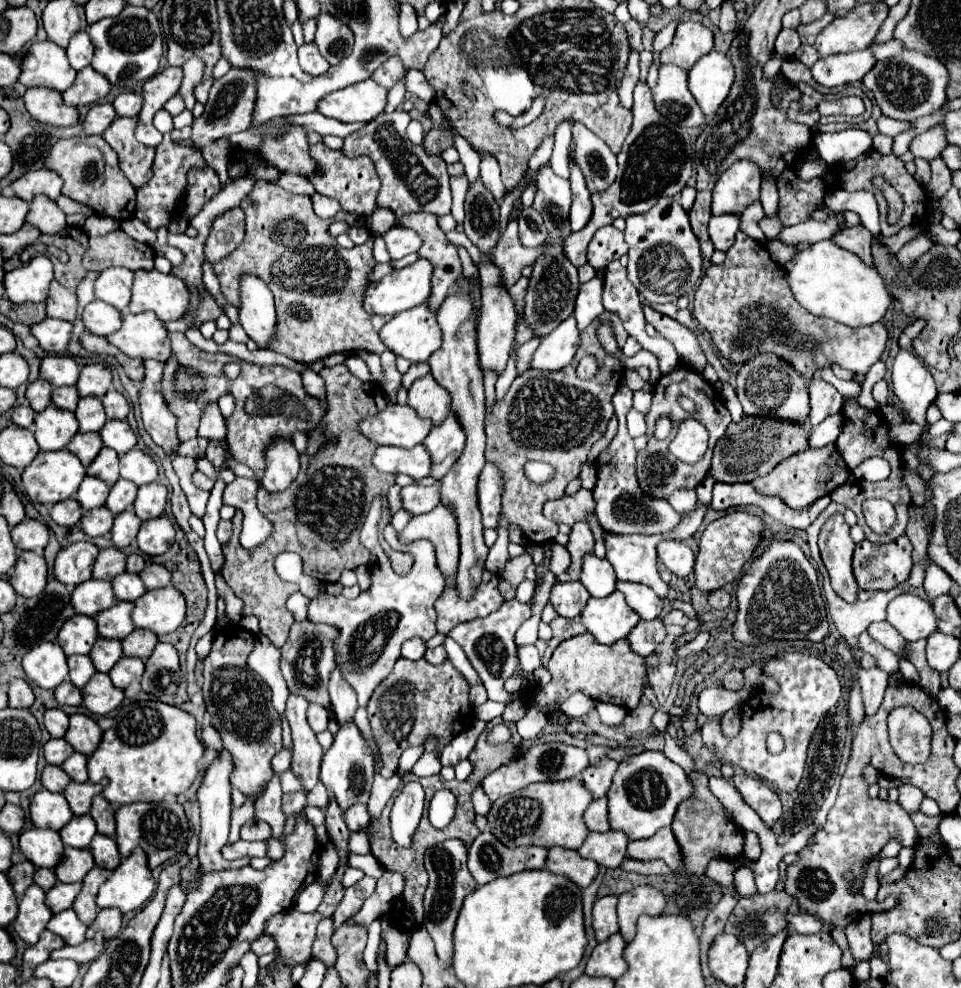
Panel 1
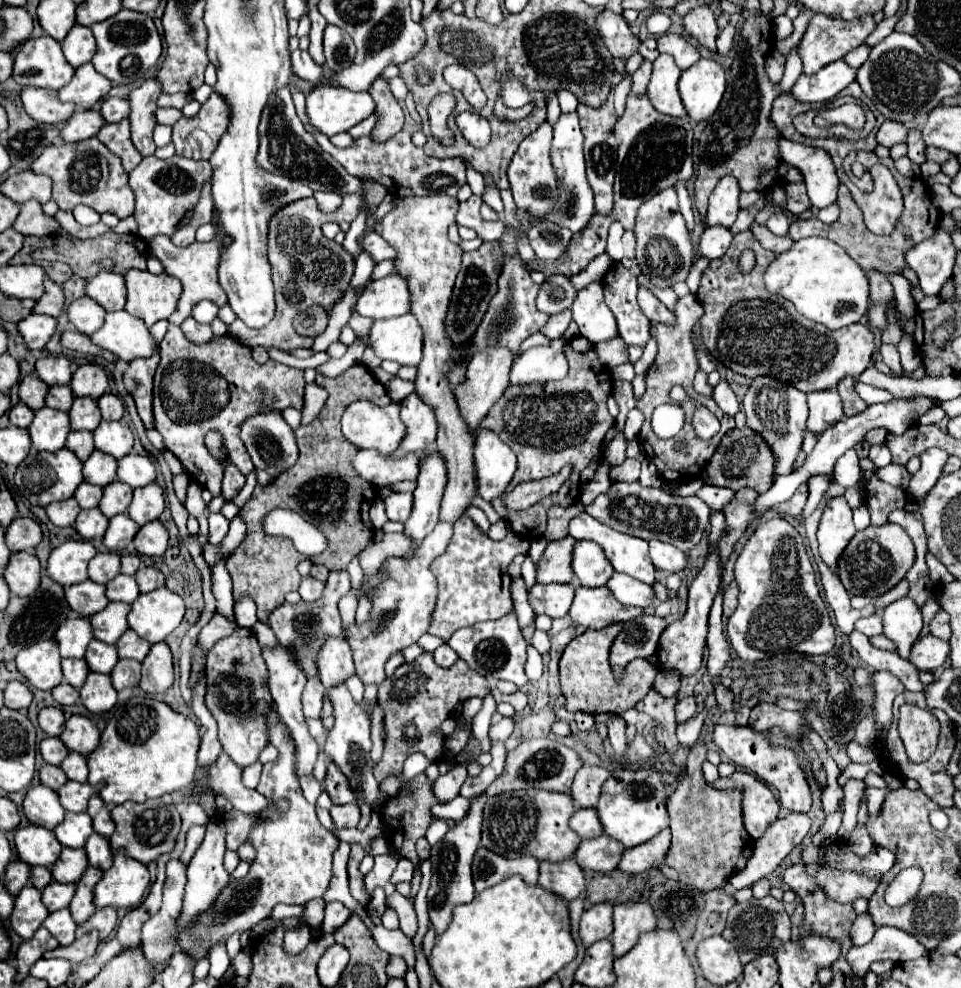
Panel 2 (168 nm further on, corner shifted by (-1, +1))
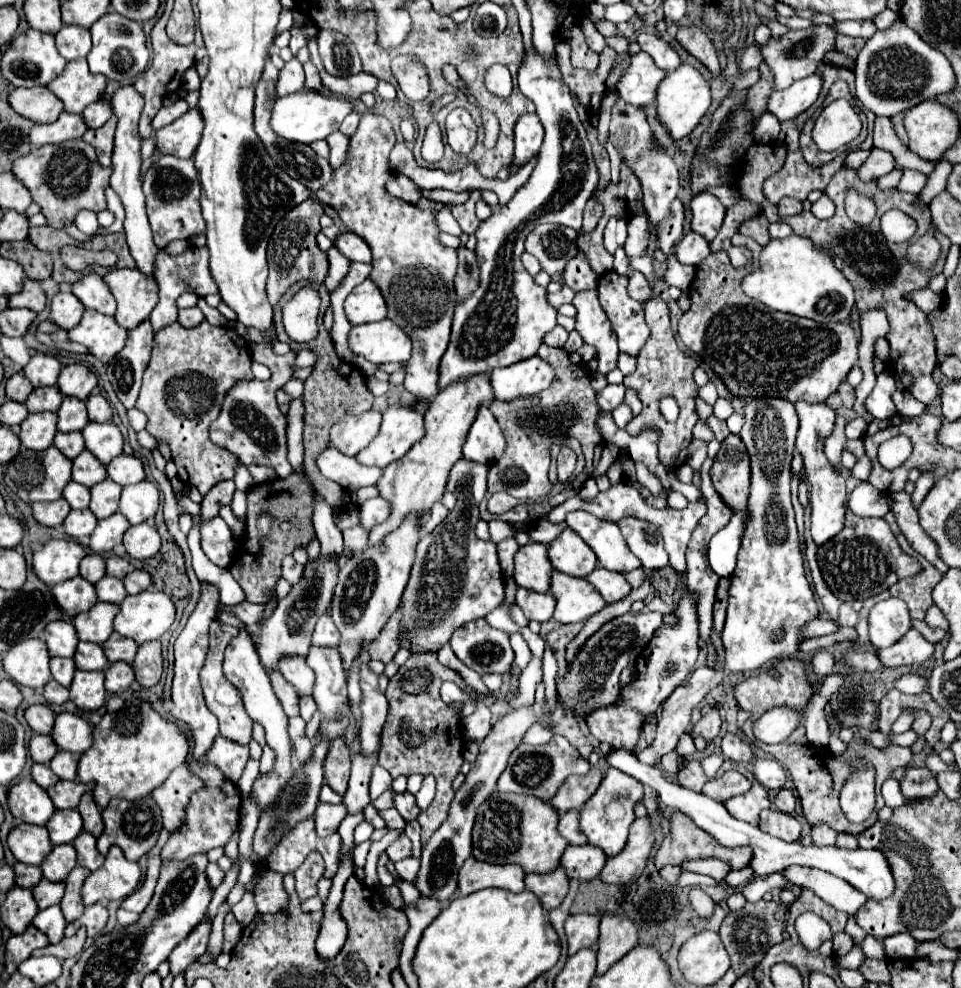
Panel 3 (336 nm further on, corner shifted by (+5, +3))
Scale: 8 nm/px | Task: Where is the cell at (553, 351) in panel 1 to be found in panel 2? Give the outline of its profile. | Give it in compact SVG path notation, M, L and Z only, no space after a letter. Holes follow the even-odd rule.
M552 339L550 345L538 345L514 359L510 383L546 383L566 377L568 363L564 355L566 339Z

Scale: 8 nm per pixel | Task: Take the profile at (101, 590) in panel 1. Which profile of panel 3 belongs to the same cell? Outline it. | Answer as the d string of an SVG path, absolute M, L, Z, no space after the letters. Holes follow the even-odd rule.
M74 577L74 579L54 585L52 593L60 609L64 609L64 613L70 617L76 617L82 611L88 611L98 601L94 593L94 585L84 581L82 577Z

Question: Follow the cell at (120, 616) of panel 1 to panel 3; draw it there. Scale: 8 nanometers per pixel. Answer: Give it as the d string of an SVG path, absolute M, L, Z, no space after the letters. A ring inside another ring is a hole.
M96 603L90 611L74 617L74 627L80 641L92 639L108 639L112 633L112 621L118 613L118 605L114 603Z

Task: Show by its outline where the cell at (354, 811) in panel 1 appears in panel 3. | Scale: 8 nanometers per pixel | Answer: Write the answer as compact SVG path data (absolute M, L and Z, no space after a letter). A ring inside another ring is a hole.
M318 803L316 813L314 813L314 821L316 821L316 833L320 837L328 837L332 833L338 831L340 821L346 817L344 805L326 805L326 803Z

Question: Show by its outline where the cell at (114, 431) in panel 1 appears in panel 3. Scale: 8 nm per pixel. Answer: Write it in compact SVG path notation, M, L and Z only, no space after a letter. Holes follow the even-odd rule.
M88 423L82 429L86 449L108 465L114 457L122 453L122 433L114 423Z

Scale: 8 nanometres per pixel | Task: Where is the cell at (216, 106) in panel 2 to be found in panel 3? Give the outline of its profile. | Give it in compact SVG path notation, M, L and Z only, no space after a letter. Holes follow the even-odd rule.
M190 109L174 123L154 131L156 151L160 155L176 155L182 159L190 159L200 141L202 129L204 129L204 121L200 111Z

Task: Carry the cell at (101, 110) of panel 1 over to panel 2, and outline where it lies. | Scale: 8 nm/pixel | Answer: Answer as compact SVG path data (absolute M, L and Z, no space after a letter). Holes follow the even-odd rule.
M76 109L60 135L64 141L84 141L96 137L102 125L106 125L106 121L102 119L102 113L98 109Z

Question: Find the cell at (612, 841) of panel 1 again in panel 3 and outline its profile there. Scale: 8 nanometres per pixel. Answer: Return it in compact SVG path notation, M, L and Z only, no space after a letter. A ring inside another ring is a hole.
M588 843L580 845L580 847L568 845L560 859L560 865L566 869L568 879L580 879L580 881L598 877L604 863L606 863L604 851L594 845L588 845Z

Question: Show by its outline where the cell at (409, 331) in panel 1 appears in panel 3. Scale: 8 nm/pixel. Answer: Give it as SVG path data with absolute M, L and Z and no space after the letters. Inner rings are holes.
M392 321L354 325L348 333L348 345L352 353L366 357L370 363L398 361L406 363L412 353L408 335Z

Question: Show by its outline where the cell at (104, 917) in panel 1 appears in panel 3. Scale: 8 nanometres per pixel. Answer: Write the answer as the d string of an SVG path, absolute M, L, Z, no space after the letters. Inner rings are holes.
M96 903L92 907L86 907L86 911L82 913L78 921L88 929L88 937L98 937L108 921L108 911L104 905Z

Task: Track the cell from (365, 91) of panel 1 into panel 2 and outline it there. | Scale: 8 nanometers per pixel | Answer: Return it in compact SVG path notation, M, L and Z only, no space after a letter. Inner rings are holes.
M324 66L324 75L318 81L318 89L314 89L312 93L306 95L306 113L310 123L320 129L322 133L326 133L328 137L348 131L352 125L360 123L362 119L366 119L368 115L374 113L374 99L370 97L368 91L348 91L348 89L336 89L330 85L324 85L324 81L329 79L335 72Z

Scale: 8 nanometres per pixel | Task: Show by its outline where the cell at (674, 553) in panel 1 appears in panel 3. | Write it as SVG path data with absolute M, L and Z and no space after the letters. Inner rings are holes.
M622 517L618 527L622 529L630 551L640 559L646 571L668 567L668 553L664 549L662 535L652 523L640 521L636 517Z

